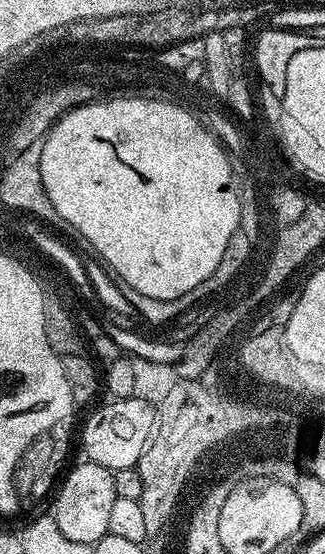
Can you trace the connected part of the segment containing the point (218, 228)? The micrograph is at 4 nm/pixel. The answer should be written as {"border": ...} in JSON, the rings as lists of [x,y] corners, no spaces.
{"border":[[[127,98],[115,99],[104,104],[101,109],[78,111],[77,117],[71,117],[63,126],[56,128],[54,134],[49,134],[50,143],[46,143],[46,187],[50,187],[50,195],[54,195],[54,203],[58,203],[58,211],[82,227],[94,243],[98,243],[98,251],[130,279],[129,285],[138,287],[145,292],[145,297],[160,301],[172,301],[176,297],[184,297],[184,293],[192,293],[196,285],[208,281],[212,273],[216,273],[216,265],[220,265],[220,257],[224,257],[224,249],[228,249],[228,241],[232,241],[232,232],[240,221],[241,201],[239,188],[231,171],[230,155],[224,150],[222,143],[203,124],[197,114],[190,114],[177,102],[166,102],[158,99]]]}

